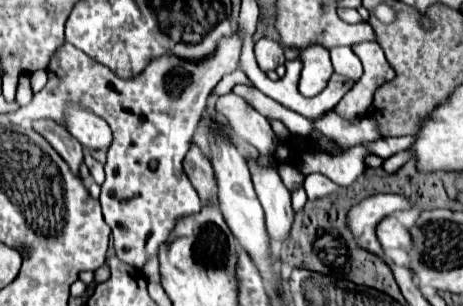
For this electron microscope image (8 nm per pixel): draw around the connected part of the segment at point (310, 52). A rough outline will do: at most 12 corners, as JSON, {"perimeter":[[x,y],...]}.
{"perimeter":[[309,46],[299,92],[307,98],[323,92],[333,74],[329,50]]}

